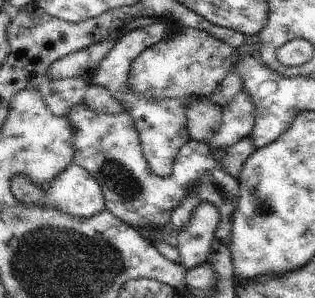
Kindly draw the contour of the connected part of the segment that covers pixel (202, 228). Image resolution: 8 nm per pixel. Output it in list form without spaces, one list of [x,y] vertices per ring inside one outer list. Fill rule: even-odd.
[[[201,202],[193,210],[190,220],[177,236],[177,249],[181,254],[178,264],[190,270],[210,260],[212,242],[220,221],[220,211],[211,202]]]

